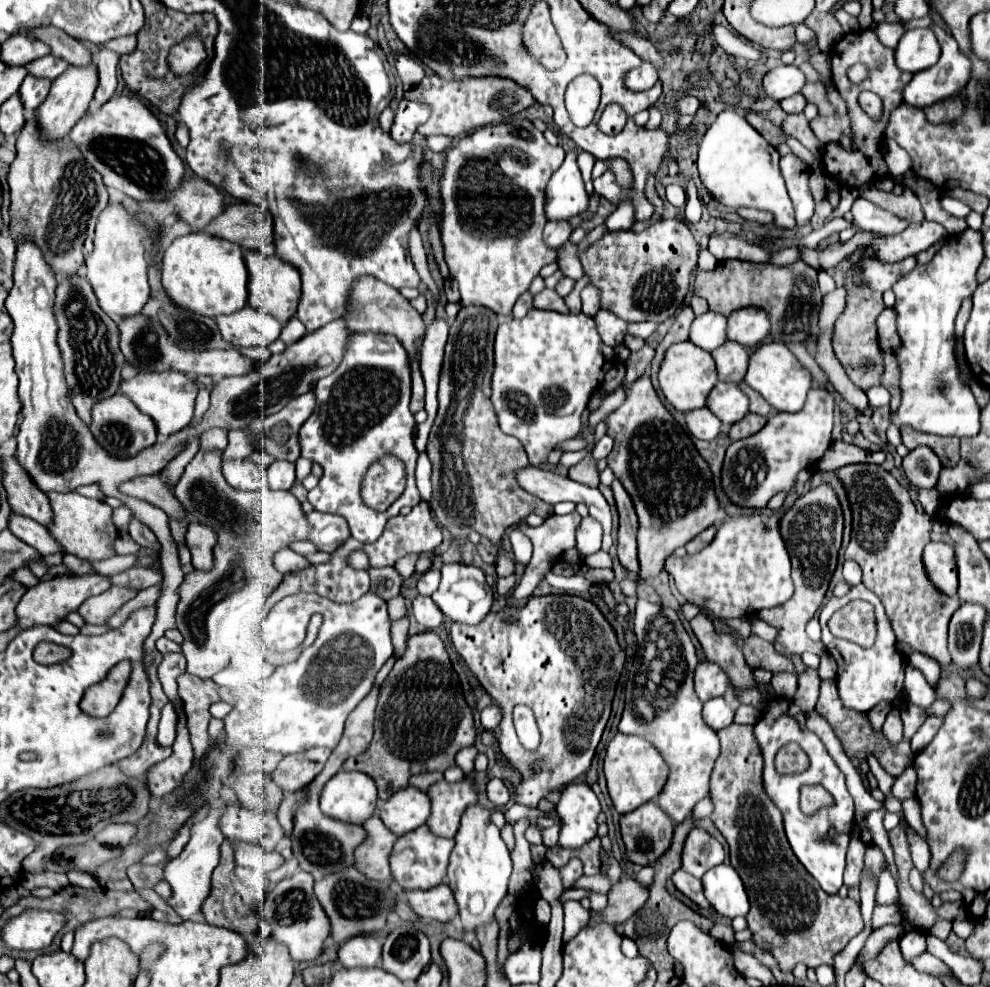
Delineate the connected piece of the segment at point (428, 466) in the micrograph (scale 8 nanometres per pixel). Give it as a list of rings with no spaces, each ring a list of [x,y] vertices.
[[[421,452],[421,454],[419,454],[419,460],[417,460],[415,478],[419,494],[421,494],[421,498],[423,498],[423,500],[431,500],[432,496],[431,477],[432,464],[431,462],[429,462],[427,454],[425,454],[425,452]]]

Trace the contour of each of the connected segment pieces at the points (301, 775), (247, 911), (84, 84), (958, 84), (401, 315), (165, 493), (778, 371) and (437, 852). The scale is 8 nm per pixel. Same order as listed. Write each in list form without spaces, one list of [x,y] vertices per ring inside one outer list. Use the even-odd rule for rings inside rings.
[[[309,748],[301,754],[285,756],[283,762],[273,772],[275,784],[283,792],[295,792],[313,782],[313,778],[323,770],[331,750],[329,748]]]
[[[225,840],[223,842],[223,848],[221,848],[221,862],[219,866],[215,868],[213,872],[213,888],[211,888],[211,894],[209,898],[203,902],[203,914],[205,914],[205,920],[207,924],[213,924],[213,926],[223,926],[227,930],[233,930],[233,932],[239,932],[241,936],[249,936],[249,934],[255,934],[257,932],[257,924],[261,920],[259,912],[255,910],[255,902],[249,900],[247,896],[241,896],[237,890],[235,890],[235,852],[233,852],[233,842],[231,840]]]
[[[89,62],[87,66],[69,66],[63,72],[63,76],[55,78],[47,100],[35,110],[35,116],[37,116],[37,122],[39,122],[39,128],[41,128],[43,136],[47,136],[51,140],[59,140],[59,138],[67,136],[69,130],[87,112],[97,84],[99,84],[99,76],[97,76],[97,66],[93,62]]]
[[[933,26],[933,32],[935,32],[935,36],[937,36],[937,40],[941,44],[941,58],[939,58],[939,62],[935,66],[913,74],[913,80],[905,86],[905,92],[903,92],[905,102],[911,104],[911,106],[917,106],[917,108],[937,104],[937,102],[947,100],[951,96],[963,96],[965,86],[967,86],[967,82],[971,78],[971,60],[959,50],[953,36],[947,34],[943,28],[937,28],[937,26]]]
[[[363,276],[357,280],[353,288],[353,300],[349,304],[349,312],[345,314],[347,326],[353,332],[379,332],[379,334],[391,334],[395,336],[403,348],[407,350],[409,358],[417,358],[419,340],[425,338],[425,322],[421,314],[409,304],[407,298],[399,294],[397,288],[391,288],[387,284],[381,284],[379,280],[373,280],[371,276]]]
[[[139,476],[119,484],[119,492],[125,496],[133,496],[139,500],[147,500],[149,504],[161,508],[171,520],[185,520],[185,510],[173,496],[173,492],[161,482],[159,476]]]
[[[771,342],[757,346],[749,356],[749,370],[745,374],[745,382],[757,390],[777,412],[797,412],[805,404],[805,396],[811,388],[809,370],[791,354],[785,344]]]
[[[419,826],[399,836],[389,856],[391,874],[395,882],[405,890],[429,890],[433,886],[439,886],[447,876],[447,864],[449,864],[449,854],[453,846],[455,846],[455,840],[439,838],[427,826]]]

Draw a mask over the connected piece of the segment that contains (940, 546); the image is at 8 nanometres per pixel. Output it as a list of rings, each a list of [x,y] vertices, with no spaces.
[[[933,542],[923,550],[923,566],[931,584],[947,596],[957,594],[957,562],[951,544]]]

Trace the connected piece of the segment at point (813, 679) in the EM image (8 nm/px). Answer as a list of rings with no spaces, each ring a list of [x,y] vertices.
[[[807,668],[803,674],[799,674],[799,688],[797,688],[797,694],[793,696],[793,704],[797,704],[805,714],[815,710],[819,684],[821,684],[821,678],[815,668]]]

